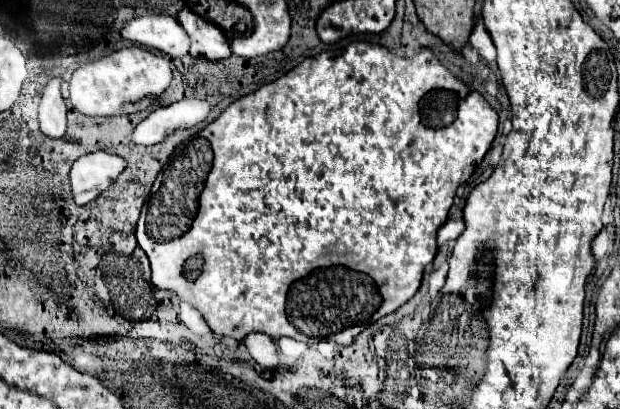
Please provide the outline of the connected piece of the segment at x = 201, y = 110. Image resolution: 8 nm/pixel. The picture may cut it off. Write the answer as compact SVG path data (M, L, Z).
M182 99L172 105L158 107L134 129L132 143L156 145L178 129L190 129L202 123L210 109L212 107L202 99Z

